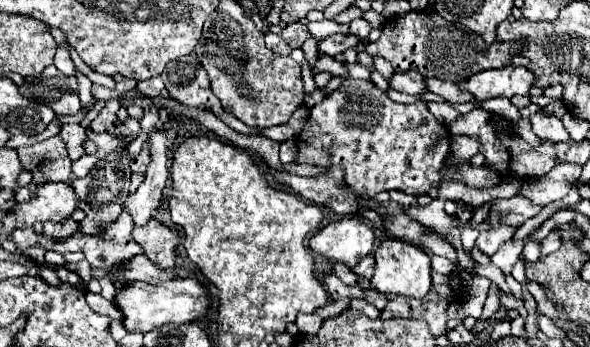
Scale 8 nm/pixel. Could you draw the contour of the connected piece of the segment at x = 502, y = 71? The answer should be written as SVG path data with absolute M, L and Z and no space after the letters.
M504 66L498 70L478 72L472 78L458 84L460 90L470 92L478 102L498 98L498 96L528 96L532 88L534 74L522 66Z

